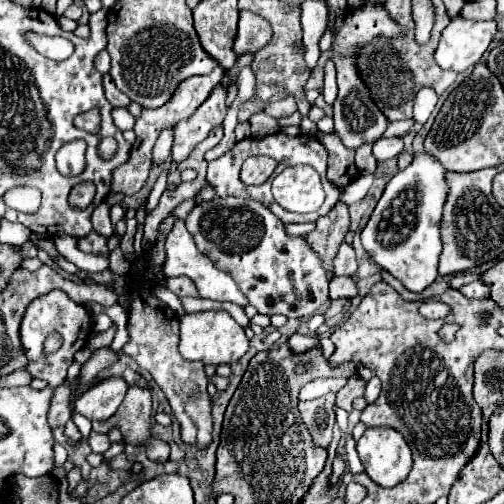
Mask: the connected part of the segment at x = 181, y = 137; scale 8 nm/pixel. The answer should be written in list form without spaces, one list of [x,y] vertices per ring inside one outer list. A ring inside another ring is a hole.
[[[226,89],[212,91],[209,98],[189,119],[174,126],[174,142],[171,149],[173,162],[177,162],[177,164],[183,162],[197,146],[195,140],[203,140],[205,136],[209,136],[209,132],[213,128],[223,124],[225,114],[227,114],[226,98]]]

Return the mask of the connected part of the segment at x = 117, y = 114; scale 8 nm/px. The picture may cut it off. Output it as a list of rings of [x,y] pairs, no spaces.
[[[113,108],[113,122],[119,130],[131,130],[135,124],[135,118],[127,108]]]

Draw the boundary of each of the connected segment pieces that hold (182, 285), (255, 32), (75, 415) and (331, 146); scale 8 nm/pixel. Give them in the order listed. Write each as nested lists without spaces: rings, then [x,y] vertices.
[[[179,276],[179,278],[169,278],[167,280],[167,288],[177,294],[177,296],[197,296],[197,288],[191,284],[191,280],[187,276]]]
[[[241,12],[239,18],[239,30],[235,38],[235,52],[237,54],[247,54],[247,52],[257,52],[265,44],[269,44],[273,36],[273,30],[269,28],[269,22],[253,12]]]
[[[75,410],[71,411],[71,418],[82,434],[81,442],[83,440],[86,440],[86,438],[88,438],[92,430],[91,421],[79,414],[78,412],[76,412]]]
[[[319,134],[321,144],[329,152],[327,180],[337,188],[343,188],[359,178],[359,170],[355,168],[355,152],[349,152],[335,134]]]

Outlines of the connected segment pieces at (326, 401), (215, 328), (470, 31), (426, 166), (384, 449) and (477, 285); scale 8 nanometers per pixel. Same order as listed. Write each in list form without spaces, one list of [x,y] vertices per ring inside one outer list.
[[[329,393],[321,398],[299,402],[299,412],[307,424],[315,444],[327,448],[331,442],[331,432],[336,424],[336,394]]]
[[[209,310],[209,312],[195,312],[195,314],[185,314],[181,320],[181,342],[179,342],[179,352],[185,360],[199,360],[203,364],[231,364],[239,360],[247,348],[249,348],[249,338],[245,336],[243,328],[223,310]]]
[[[453,18],[451,24],[443,30],[441,42],[435,54],[437,64],[443,70],[463,72],[475,66],[483,52],[489,48],[493,36],[497,32],[495,20],[479,22],[467,18]]]
[[[421,152],[413,162],[395,174],[385,192],[375,206],[367,226],[361,232],[361,244],[365,252],[387,272],[391,272],[403,286],[411,292],[421,292],[437,278],[437,264],[441,254],[441,216],[443,206],[449,196],[449,186],[445,184],[445,168],[441,162]]]
[[[367,428],[355,448],[367,476],[379,486],[397,486],[411,472],[411,450],[405,438],[391,428]]]
[[[475,280],[471,284],[465,284],[459,288],[459,292],[467,298],[487,298],[489,296],[489,288],[481,282],[481,280]]]

